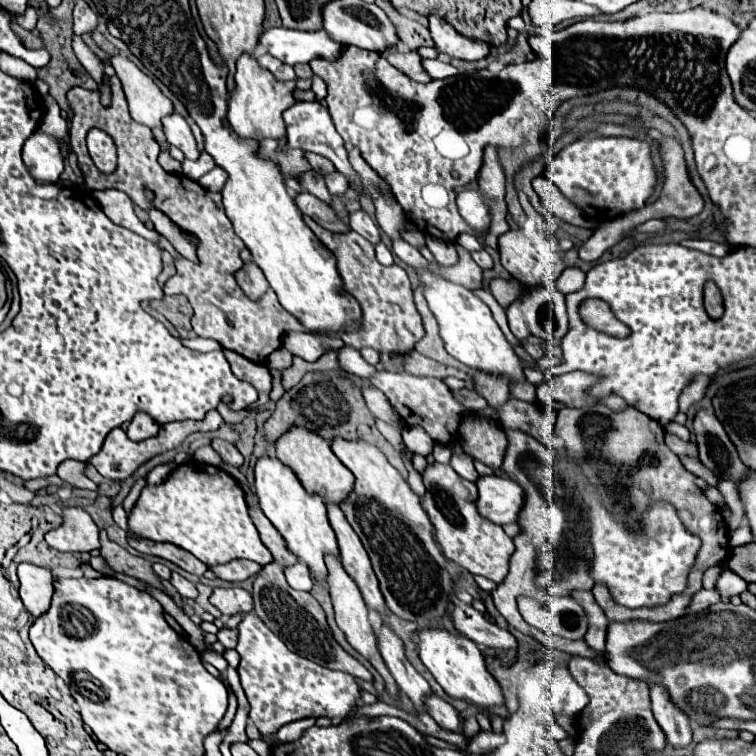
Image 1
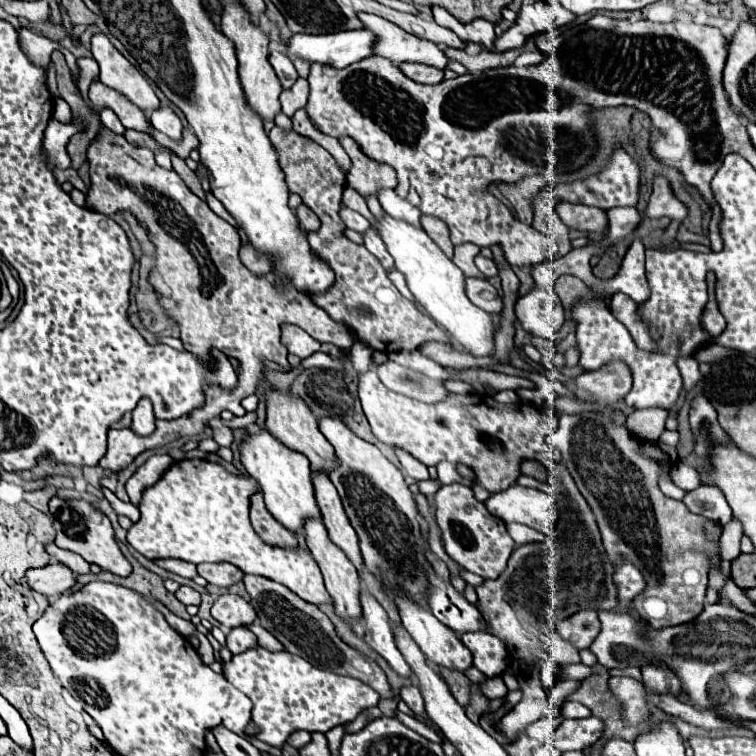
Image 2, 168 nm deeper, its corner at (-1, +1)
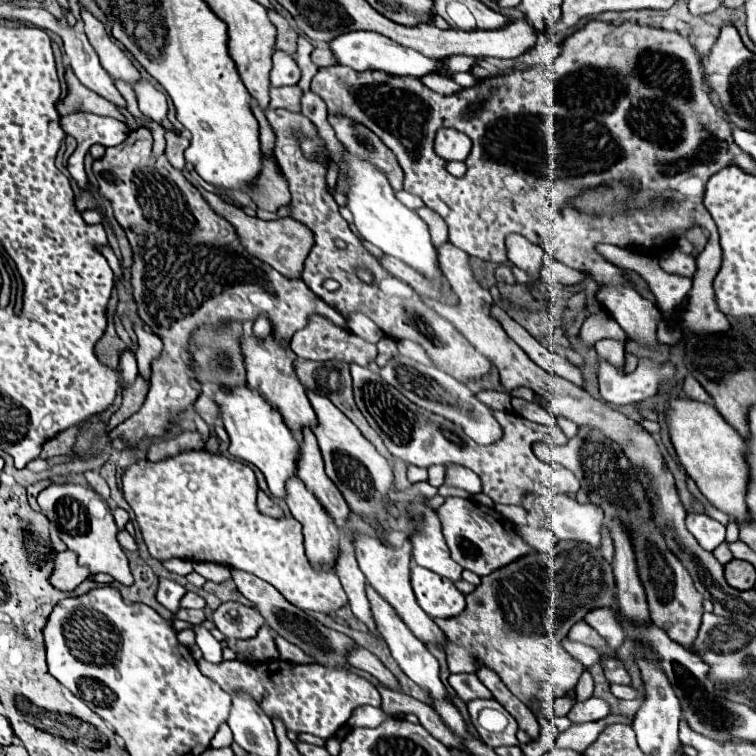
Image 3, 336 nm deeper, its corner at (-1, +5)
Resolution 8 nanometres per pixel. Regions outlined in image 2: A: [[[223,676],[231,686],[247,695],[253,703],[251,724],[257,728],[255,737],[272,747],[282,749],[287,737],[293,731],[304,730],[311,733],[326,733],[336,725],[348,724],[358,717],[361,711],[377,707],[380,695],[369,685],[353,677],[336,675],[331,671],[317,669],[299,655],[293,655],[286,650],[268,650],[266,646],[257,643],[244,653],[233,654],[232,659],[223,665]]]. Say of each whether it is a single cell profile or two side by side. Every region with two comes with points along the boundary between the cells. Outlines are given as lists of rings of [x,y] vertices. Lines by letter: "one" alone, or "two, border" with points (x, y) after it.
A: one

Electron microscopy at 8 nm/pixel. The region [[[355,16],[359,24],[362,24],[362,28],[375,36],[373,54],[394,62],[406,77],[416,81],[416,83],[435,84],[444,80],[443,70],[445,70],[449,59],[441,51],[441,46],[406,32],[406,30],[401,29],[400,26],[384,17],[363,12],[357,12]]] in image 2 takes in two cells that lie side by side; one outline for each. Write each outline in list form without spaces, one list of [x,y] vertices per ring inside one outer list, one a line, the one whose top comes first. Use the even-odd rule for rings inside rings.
[[[357,12],[355,16],[362,28],[375,36],[373,54],[397,66],[400,62],[409,61],[445,70],[449,59],[441,51],[441,46],[406,32],[384,17],[363,12]]]
[[[404,61],[398,63],[397,67],[400,68],[400,71],[402,71],[406,77],[416,81],[416,83],[435,84],[436,82],[444,80],[443,70],[430,65]]]

